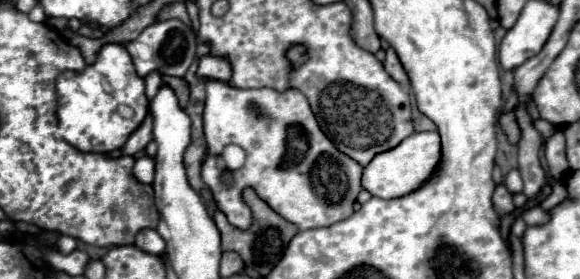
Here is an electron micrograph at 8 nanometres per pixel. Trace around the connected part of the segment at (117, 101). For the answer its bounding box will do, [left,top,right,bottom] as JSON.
[56,43,148,153]

